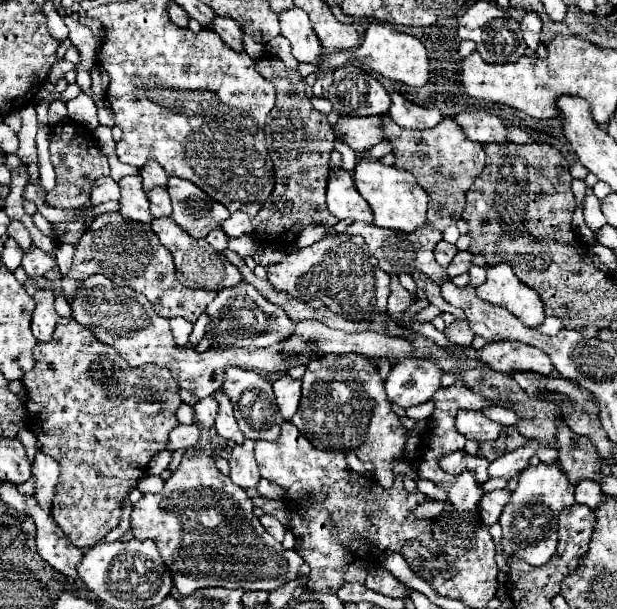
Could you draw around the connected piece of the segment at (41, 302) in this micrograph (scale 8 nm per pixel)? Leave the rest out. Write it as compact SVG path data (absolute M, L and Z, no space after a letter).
M38 290L34 294L34 314L32 314L32 332L40 342L48 342L52 338L58 314L54 310L54 292L52 290Z

